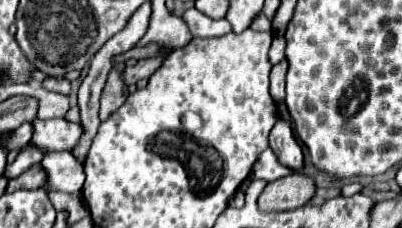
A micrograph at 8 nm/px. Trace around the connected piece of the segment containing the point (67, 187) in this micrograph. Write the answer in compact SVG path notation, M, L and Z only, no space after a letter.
M67 151L47 153L41 165L47 173L47 185L45 185L47 191L63 191L63 193L81 191L85 183L83 163L73 155L69 155Z

